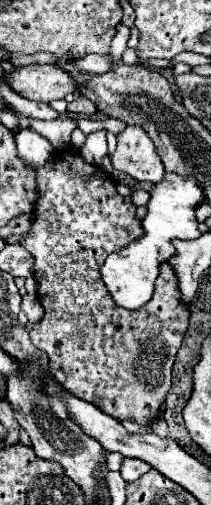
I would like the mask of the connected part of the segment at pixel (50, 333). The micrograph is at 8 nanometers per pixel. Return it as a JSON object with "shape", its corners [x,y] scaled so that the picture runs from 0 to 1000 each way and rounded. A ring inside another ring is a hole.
{"shape":[[[318,299],[280,307],[289,311],[270,311],[261,323],[175,335],[185,398],[137,469],[100,477],[166,509],[166,552],[185,560],[175,584],[213,612],[204,632],[166,640],[137,663],[156,683],[223,699],[242,743],[308,774],[564,834],[621,830],[659,842],[706,842],[706,834],[763,814],[810,766],[810,727],[896,644],[896,612],[858,604],[839,549],[820,549],[810,525],[763,529],[735,580],[668,612],[583,612],[536,596],[536,588],[517,588],[469,533],[517,501],[583,493],[611,477],[668,469],[668,438],[640,430],[640,406],[602,402],[545,378],[545,358],[479,331],[422,327],[393,311]]]}

